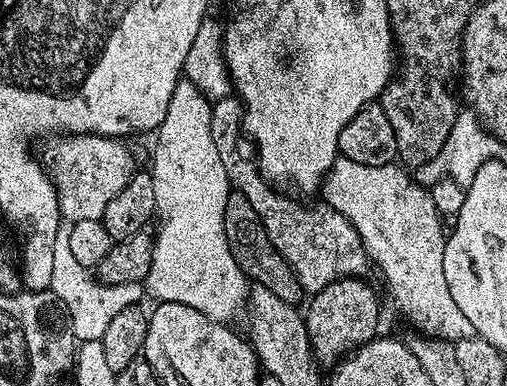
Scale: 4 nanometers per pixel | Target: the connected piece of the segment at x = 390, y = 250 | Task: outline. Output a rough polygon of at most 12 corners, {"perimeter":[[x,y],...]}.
{"perimeter":[[337,155],[327,207],[358,230],[416,329],[454,316],[446,228],[399,163]]}

